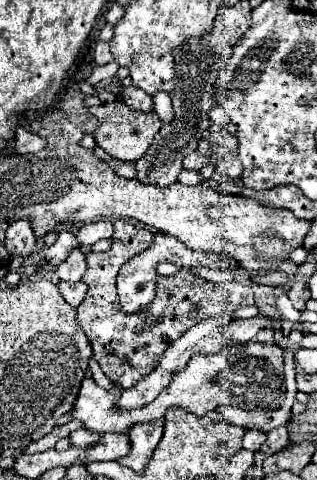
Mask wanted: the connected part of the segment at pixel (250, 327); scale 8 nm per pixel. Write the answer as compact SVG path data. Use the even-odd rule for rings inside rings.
M252 317L252 319L244 319L244 321L234 321L232 327L230 327L230 335L232 339L238 343L246 343L246 341L252 341L254 335L260 331L260 329L268 329L272 327L272 319L270 317Z

